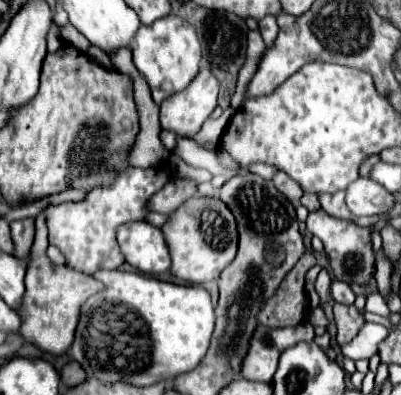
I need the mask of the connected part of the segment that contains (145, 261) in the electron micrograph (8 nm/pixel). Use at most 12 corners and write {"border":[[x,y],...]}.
{"border":[[150,222],[118,228],[130,266],[148,274],[170,270],[164,232]]}

